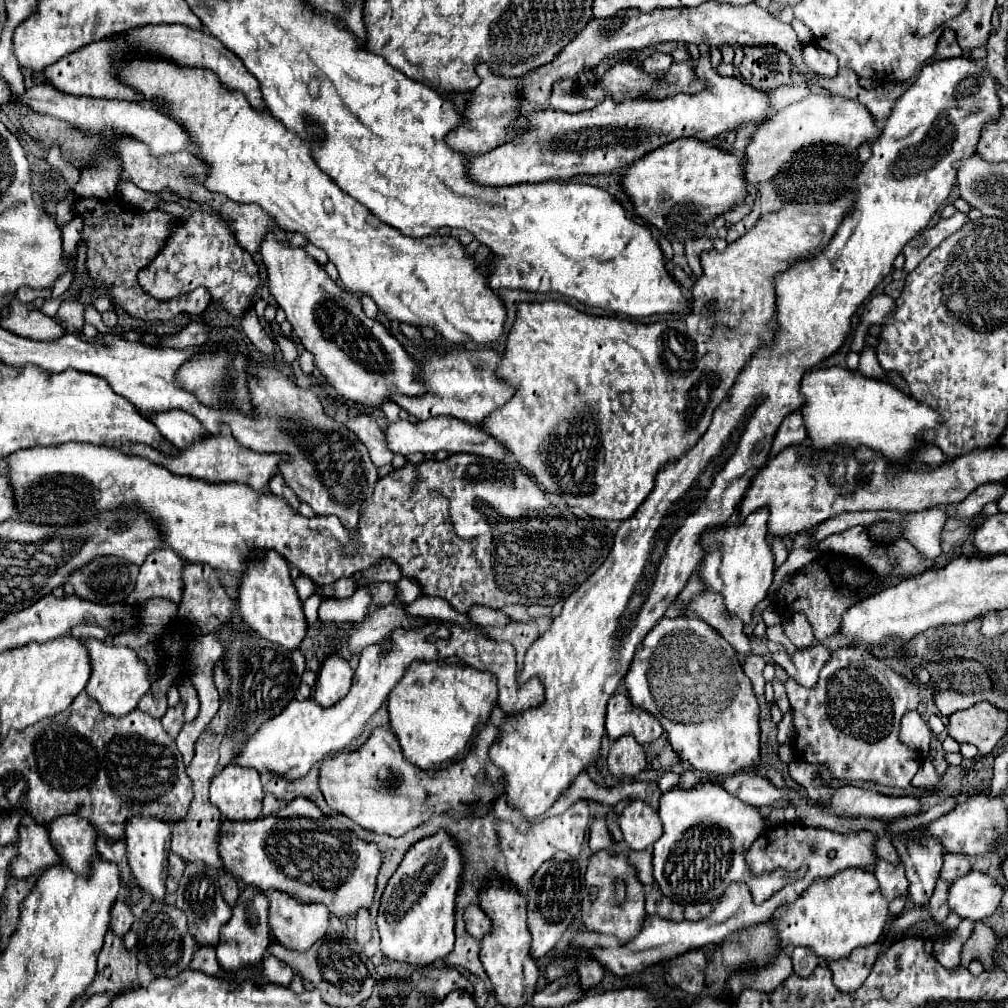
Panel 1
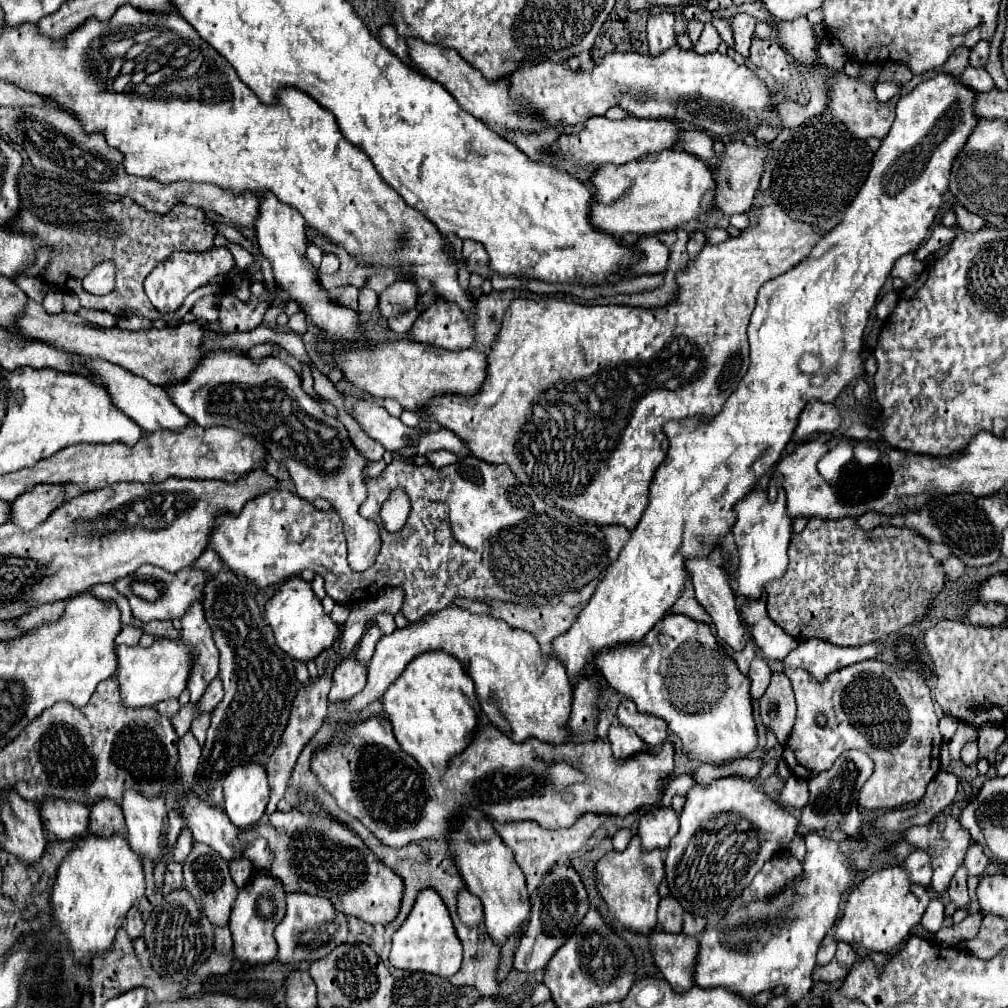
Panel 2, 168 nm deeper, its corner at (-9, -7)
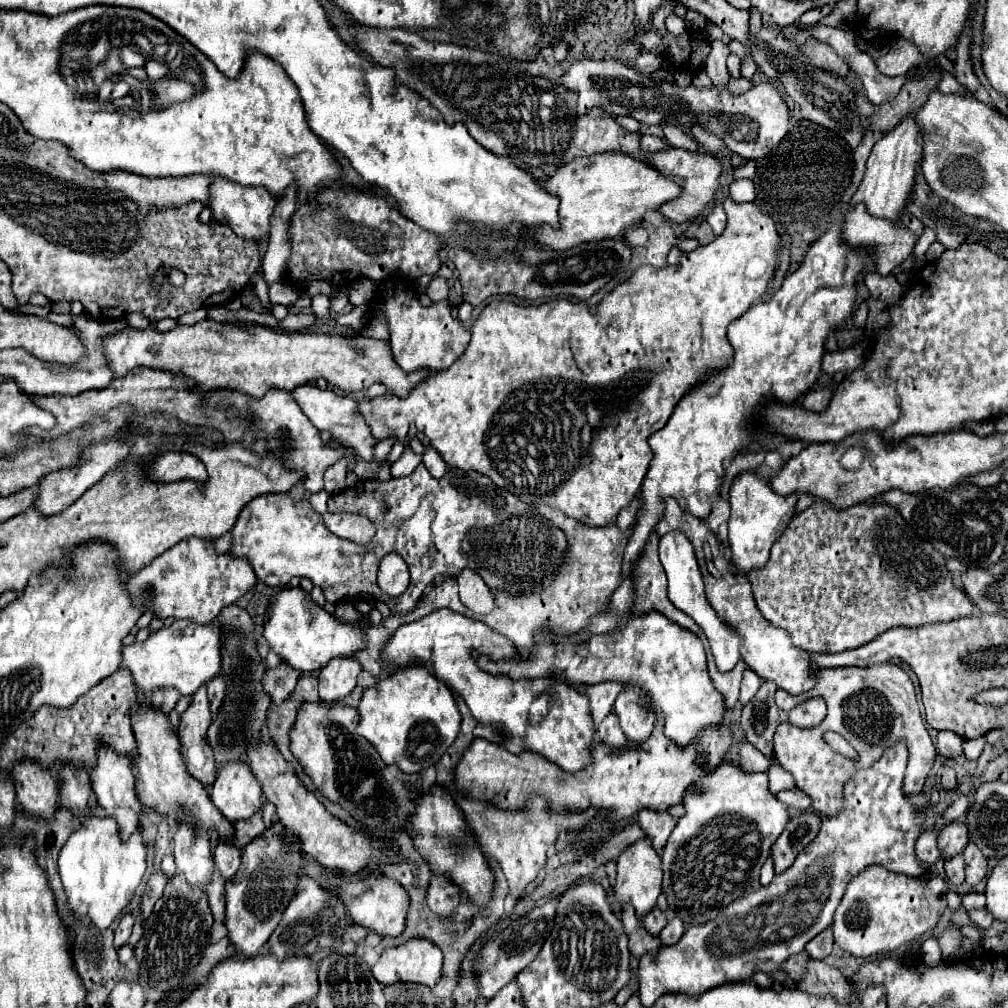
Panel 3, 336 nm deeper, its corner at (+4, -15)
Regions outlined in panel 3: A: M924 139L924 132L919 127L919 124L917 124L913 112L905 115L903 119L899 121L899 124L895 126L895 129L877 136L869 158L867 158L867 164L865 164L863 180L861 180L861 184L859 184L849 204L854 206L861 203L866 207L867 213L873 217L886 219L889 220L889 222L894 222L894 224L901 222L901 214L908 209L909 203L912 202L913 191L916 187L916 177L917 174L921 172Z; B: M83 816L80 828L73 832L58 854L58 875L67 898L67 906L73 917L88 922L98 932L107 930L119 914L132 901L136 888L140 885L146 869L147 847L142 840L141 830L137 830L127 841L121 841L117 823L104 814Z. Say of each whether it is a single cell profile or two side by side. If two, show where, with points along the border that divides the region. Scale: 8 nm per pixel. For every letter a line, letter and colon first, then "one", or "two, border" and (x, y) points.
A: one
B: one

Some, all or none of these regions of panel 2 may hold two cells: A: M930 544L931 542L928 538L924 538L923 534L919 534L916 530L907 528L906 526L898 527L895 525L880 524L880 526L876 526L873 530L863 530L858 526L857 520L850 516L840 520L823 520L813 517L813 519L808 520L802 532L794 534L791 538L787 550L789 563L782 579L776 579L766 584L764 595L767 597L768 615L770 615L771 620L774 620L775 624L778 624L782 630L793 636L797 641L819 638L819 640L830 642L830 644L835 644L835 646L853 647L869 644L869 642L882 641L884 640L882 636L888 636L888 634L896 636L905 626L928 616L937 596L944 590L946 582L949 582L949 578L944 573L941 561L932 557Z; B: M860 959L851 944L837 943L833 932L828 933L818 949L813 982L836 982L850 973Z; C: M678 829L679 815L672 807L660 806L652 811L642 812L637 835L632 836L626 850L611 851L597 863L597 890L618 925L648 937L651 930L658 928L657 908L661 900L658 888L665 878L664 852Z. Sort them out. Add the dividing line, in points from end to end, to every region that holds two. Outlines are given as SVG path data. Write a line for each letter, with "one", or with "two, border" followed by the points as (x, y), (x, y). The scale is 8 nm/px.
A: one
B: two, border (837, 943), (829, 962), (817, 965)
C: two, border (637, 834), (640, 845), (644, 850), (658, 848), (663, 852)

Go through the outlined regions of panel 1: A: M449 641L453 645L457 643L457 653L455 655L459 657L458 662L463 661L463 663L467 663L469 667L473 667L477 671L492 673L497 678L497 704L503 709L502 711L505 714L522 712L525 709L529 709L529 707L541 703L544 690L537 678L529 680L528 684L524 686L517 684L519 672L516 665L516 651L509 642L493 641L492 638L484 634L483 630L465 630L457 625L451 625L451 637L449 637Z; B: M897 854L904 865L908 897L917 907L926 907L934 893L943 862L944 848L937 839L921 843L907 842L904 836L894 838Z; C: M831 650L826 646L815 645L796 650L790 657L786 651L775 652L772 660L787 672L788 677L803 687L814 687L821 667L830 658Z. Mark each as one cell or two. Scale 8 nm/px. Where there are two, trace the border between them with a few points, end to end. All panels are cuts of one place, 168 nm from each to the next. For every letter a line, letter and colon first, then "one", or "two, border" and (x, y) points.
A: one
B: one
C: one

